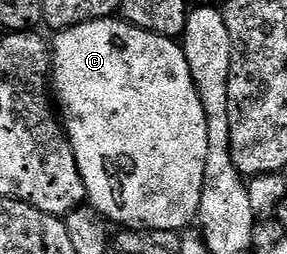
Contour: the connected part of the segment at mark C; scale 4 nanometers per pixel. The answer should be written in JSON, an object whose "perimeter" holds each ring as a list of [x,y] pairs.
{"perimeter":[[[124,19],[88,21],[70,29],[60,30],[51,41],[51,89],[55,101],[61,104],[64,136],[69,138],[81,178],[85,184],[87,201],[103,218],[112,220],[120,227],[130,230],[148,231],[158,229],[165,233],[168,229],[182,231],[194,224],[201,211],[201,193],[205,189],[205,164],[207,163],[207,119],[203,115],[203,103],[193,82],[191,67],[185,58],[184,48],[174,38],[163,37],[133,26]]]}

